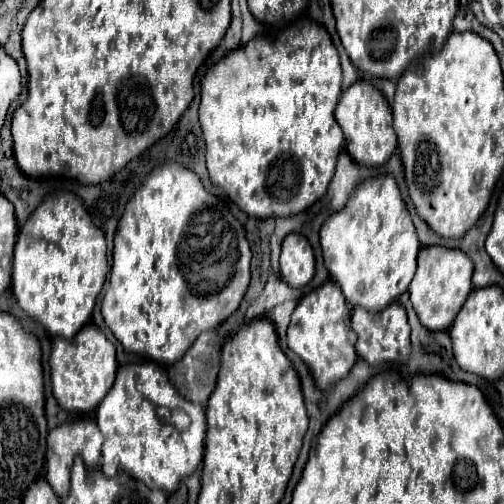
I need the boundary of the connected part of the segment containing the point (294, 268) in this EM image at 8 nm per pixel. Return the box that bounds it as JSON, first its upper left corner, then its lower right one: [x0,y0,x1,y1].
[280,233,314,287]

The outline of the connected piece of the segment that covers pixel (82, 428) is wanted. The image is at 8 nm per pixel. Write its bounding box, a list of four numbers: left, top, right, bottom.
[46,419,102,499]

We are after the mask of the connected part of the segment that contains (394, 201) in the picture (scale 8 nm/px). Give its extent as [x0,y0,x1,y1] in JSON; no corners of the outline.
[320,175,420,311]

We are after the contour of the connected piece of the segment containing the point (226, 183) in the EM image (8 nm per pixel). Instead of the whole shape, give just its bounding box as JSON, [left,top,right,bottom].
[200,19,344,217]

